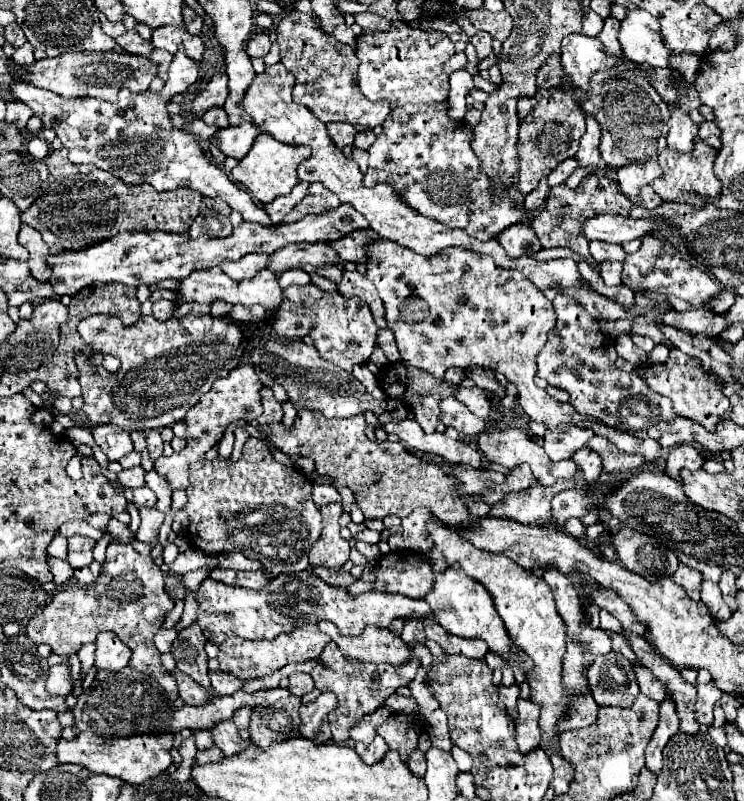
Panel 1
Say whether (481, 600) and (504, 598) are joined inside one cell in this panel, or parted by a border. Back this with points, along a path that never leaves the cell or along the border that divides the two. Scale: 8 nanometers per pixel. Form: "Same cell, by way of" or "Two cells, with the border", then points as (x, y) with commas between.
Two cells, with the border (448, 565), (461, 565), (461, 568), (471, 578), (476, 578), (491, 593), (495, 608), (505, 623), (507, 634), (511, 637), (514, 649), (518, 651)

